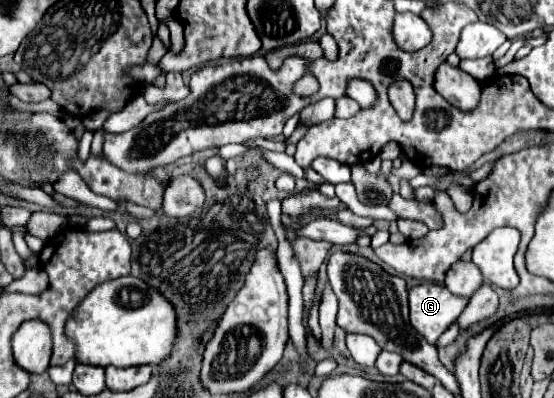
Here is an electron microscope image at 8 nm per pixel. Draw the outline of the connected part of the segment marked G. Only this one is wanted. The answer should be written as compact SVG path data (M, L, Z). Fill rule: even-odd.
M422 283L410 289L410 323L434 345L466 305L468 299L452 295L444 285Z

